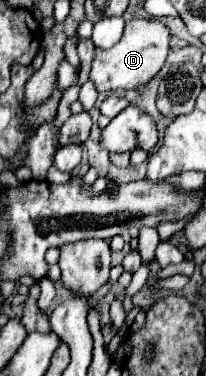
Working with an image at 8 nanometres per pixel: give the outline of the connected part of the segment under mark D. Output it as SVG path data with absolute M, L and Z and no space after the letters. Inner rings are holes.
M158 18L126 22L124 34L114 48L108 48L108 50L96 48L96 56L92 60L92 70L90 70L90 78L96 90L118 92L118 90L130 90L146 84L152 76L156 76L162 70L168 58L168 36L170 36L168 26Z

